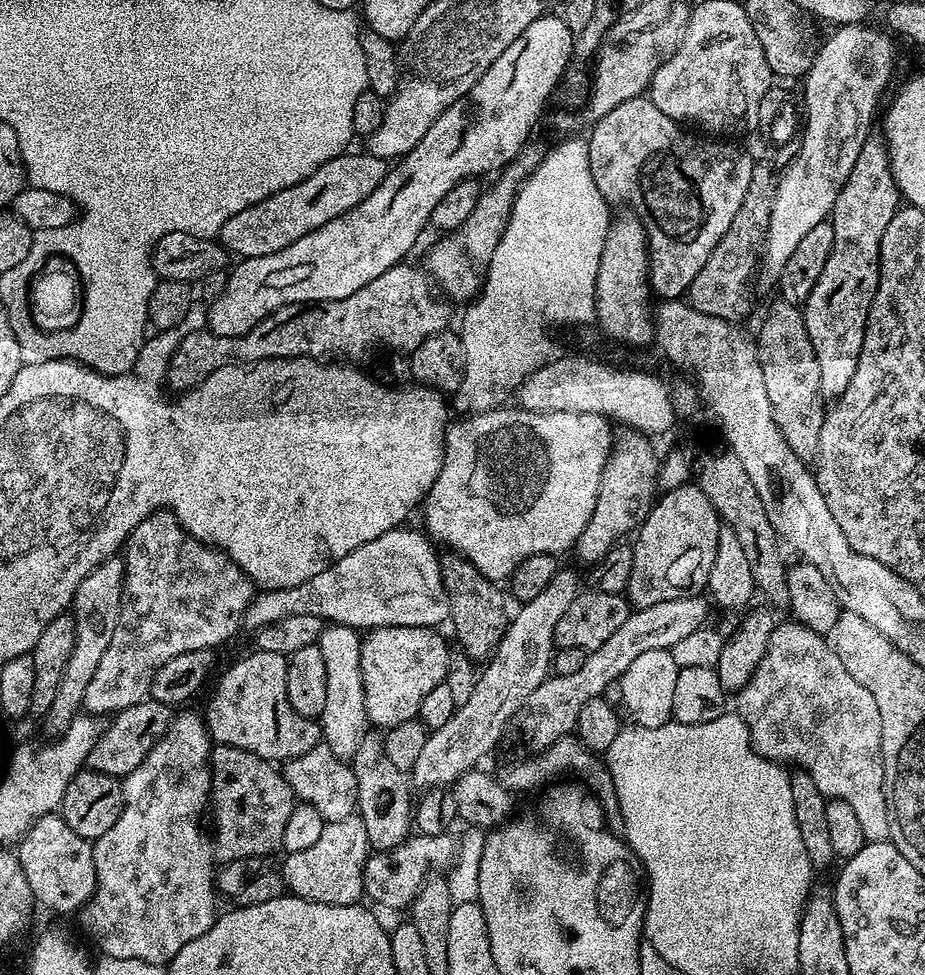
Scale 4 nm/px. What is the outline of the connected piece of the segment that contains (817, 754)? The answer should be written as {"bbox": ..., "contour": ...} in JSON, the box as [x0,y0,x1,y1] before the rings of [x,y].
{"bbox":[734,622,889,841],"contour":[[[789,622],[789,624],[777,623],[771,634],[769,634],[765,653],[762,654],[757,668],[746,684],[735,693],[734,698],[736,698],[735,715],[740,716],[744,725],[748,727],[748,733],[752,736],[752,746],[758,754],[762,754],[768,760],[775,760],[781,766],[796,764],[792,766],[795,766],[801,772],[810,774],[810,778],[814,778],[814,786],[818,786],[818,790],[825,798],[847,802],[854,809],[854,815],[857,816],[858,822],[862,825],[862,834],[865,841],[889,839],[888,811],[886,810],[886,794],[884,793],[884,771],[882,770],[882,758],[880,757],[880,751],[882,750],[882,718],[878,718],[878,705],[875,704],[873,696],[870,695],[870,690],[866,690],[866,686],[860,685],[846,670],[846,666],[842,666],[842,658],[838,658],[838,654],[832,648],[831,643],[821,633],[810,630],[804,624],[795,622]]]}

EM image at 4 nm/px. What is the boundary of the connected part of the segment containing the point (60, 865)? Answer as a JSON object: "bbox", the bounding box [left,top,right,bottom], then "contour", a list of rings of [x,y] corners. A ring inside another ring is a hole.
{"bbox":[18,814,96,914],"contour":[[[60,814],[38,816],[28,828],[28,833],[18,841],[18,855],[22,862],[22,871],[26,874],[26,882],[30,882],[32,899],[37,905],[45,904],[52,912],[76,914],[96,892],[96,871],[92,857],[92,844],[72,830]]]}

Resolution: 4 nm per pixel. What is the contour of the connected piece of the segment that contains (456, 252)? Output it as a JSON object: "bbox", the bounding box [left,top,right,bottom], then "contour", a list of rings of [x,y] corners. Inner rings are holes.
{"bbox":[427,142,545,302],"contour":[[[535,142],[525,144],[520,153],[493,179],[497,180],[489,188],[485,187],[481,191],[470,218],[466,218],[466,222],[462,222],[462,226],[456,231],[441,235],[440,241],[429,250],[427,275],[449,301],[468,302],[481,291],[488,263],[492,261],[494,250],[504,233],[504,228],[508,225],[509,217],[512,216],[512,207],[516,201],[516,194],[520,191],[520,185],[544,161],[545,155],[545,149],[540,149]]]}

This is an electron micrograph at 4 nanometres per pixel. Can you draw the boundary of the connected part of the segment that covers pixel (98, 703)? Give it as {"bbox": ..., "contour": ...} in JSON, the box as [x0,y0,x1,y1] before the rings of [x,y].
{"bbox":[82,510,254,718],"contour":[[[167,510],[158,511],[146,517],[128,536],[122,549],[122,555],[124,557],[124,593],[120,603],[118,626],[114,626],[114,638],[110,638],[110,646],[102,653],[102,658],[98,661],[98,670],[94,670],[94,678],[90,678],[90,686],[86,686],[86,698],[82,705],[85,713],[97,718],[111,717],[113,714],[145,700],[151,693],[154,674],[158,674],[158,670],[162,666],[166,666],[166,662],[170,662],[170,658],[174,658],[174,654],[186,654],[186,650],[202,650],[203,648],[219,649],[219,644],[224,643],[235,634],[237,628],[239,630],[241,627],[244,611],[250,606],[254,595],[252,579],[225,552],[219,552],[216,548],[211,548],[209,544],[203,544],[201,540],[196,540],[181,526],[176,515]]]}

